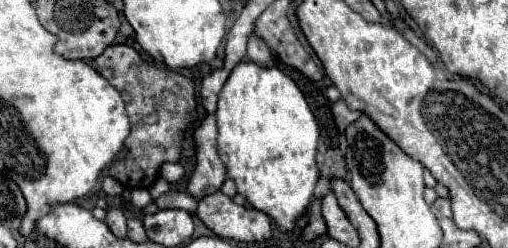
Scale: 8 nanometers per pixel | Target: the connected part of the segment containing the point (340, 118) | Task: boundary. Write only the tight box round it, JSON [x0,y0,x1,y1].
[333,100,361,134]

